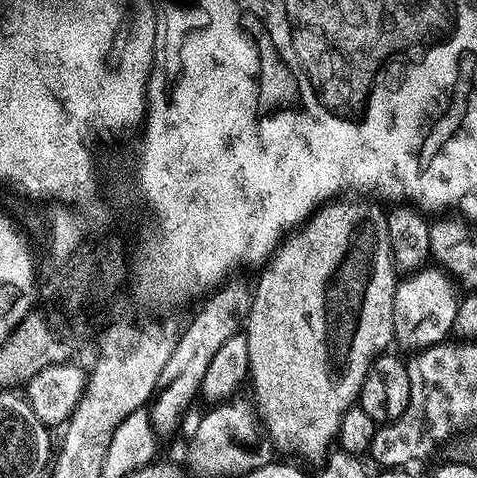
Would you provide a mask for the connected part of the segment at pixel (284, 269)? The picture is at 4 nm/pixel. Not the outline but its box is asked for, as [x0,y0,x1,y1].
[243,201,399,460]

